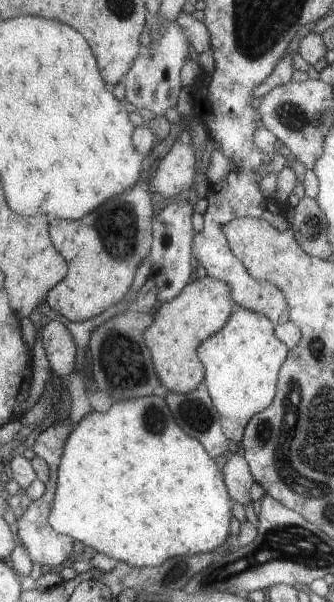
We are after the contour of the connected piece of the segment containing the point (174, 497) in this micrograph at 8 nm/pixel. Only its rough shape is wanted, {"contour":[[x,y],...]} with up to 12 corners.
{"contour":[[154,394],[66,437],[48,523],[134,567],[214,551],[224,475]]}

